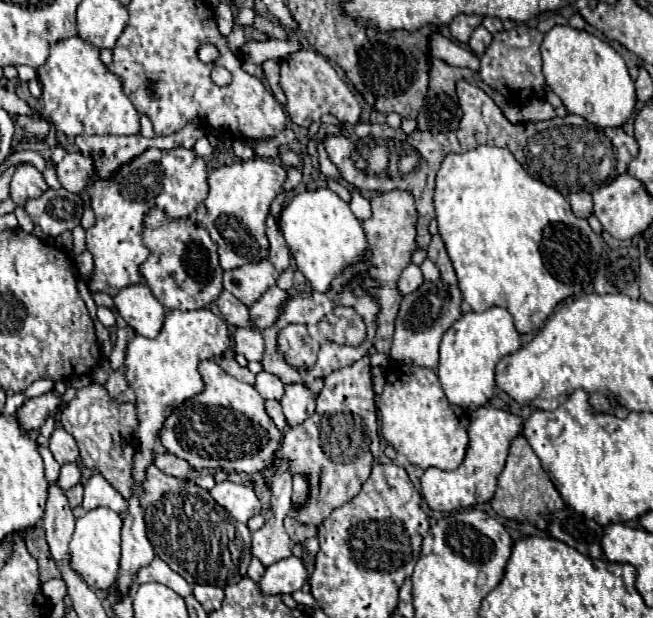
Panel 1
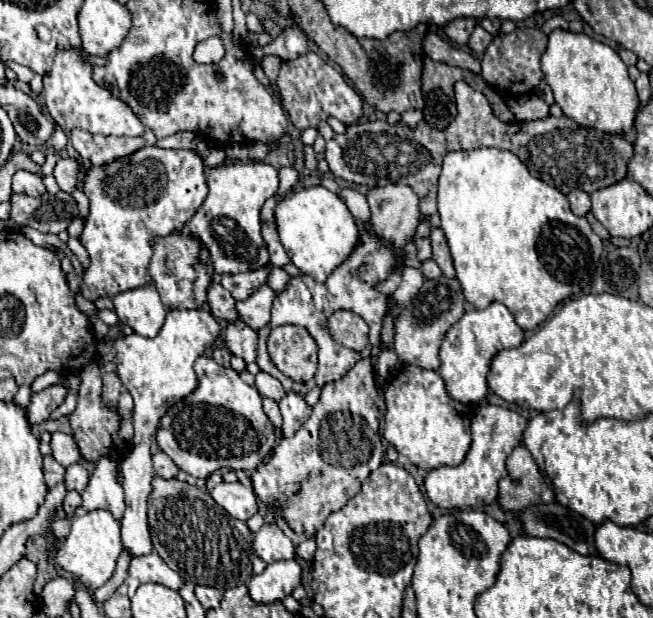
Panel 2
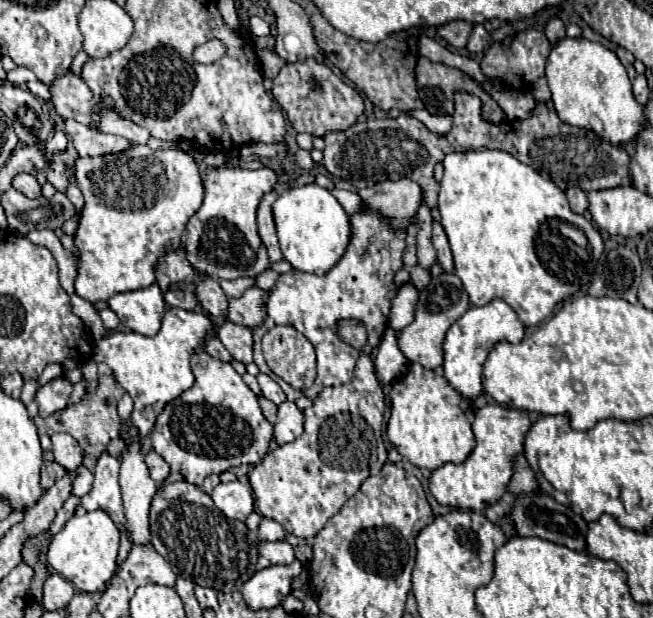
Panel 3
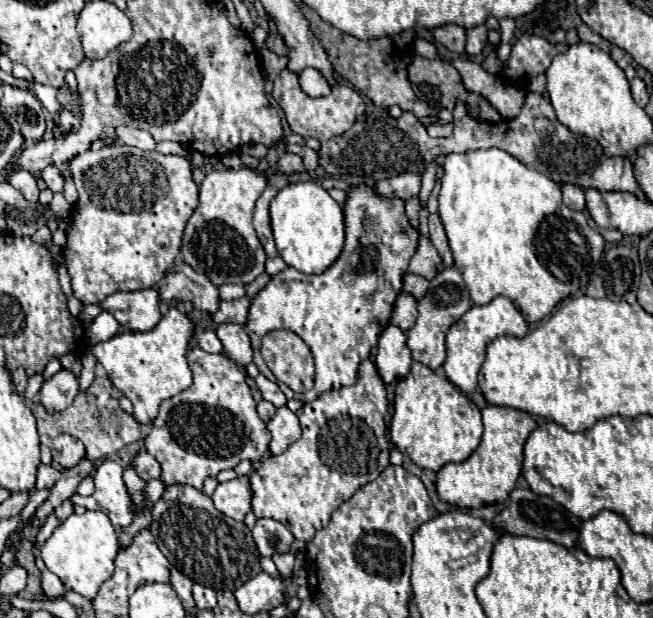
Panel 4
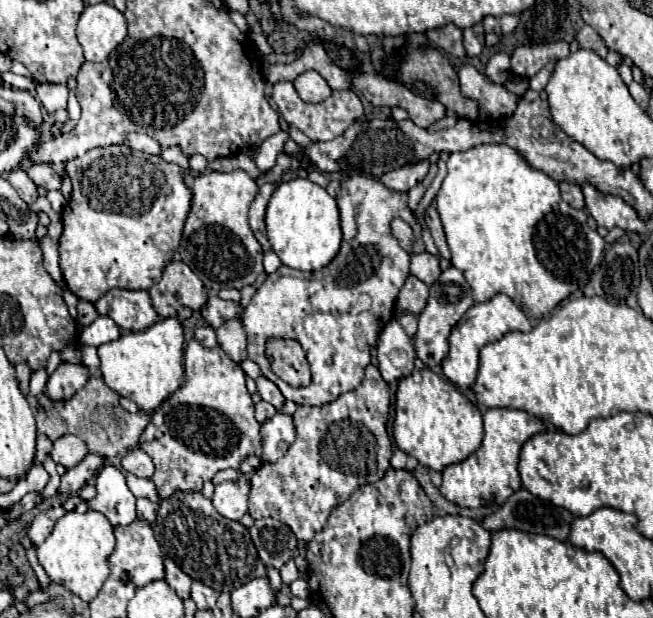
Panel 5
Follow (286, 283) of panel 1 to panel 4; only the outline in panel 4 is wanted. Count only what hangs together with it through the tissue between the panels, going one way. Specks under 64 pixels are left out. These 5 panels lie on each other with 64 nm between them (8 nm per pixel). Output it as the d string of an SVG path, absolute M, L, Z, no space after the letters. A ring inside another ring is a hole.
M264 272L264 274L260 274L254 282L250 282L248 286L246 286L246 292L248 292L248 296L256 296L266 284L268 284L268 280L270 280L270 274L268 272Z

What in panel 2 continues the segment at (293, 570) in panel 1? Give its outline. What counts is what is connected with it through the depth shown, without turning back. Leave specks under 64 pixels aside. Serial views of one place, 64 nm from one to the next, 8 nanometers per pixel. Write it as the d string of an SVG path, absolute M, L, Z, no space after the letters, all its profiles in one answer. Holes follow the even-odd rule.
M278 560L268 564L260 576L252 576L248 582L250 596L256 602L276 602L292 594L300 586L302 568L296 560Z

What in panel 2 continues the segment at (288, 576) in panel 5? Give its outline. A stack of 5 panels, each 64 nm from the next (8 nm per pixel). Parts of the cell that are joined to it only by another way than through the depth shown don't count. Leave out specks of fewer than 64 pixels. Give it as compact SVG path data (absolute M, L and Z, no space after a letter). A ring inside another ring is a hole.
M276 520L270 524L264 524L252 542L252 548L256 556L260 556L266 564L272 564L276 560L290 560L294 558L294 546L292 540L278 528Z

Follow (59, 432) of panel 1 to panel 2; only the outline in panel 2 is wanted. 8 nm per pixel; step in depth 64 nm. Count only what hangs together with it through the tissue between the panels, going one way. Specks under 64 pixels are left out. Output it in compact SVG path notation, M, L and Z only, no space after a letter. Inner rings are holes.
M54 432L52 434L52 440L50 440L50 446L52 446L52 456L66 468L74 462L78 462L82 456L80 456L80 450L78 450L78 444L74 442L74 438L70 434L64 434L64 432Z

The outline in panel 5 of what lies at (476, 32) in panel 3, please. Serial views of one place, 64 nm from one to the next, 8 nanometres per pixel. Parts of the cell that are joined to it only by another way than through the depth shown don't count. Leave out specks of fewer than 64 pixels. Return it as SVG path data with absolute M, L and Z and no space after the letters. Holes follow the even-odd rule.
M466 28L466 30L464 30L464 48L466 48L466 54L468 54L468 58L472 58L472 56L478 56L478 54L482 52L482 48L484 48L484 42L480 40L480 36L476 36L474 28Z

